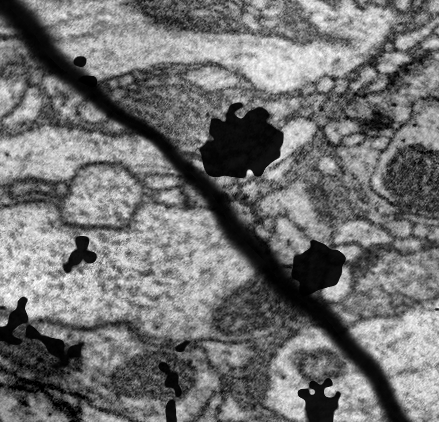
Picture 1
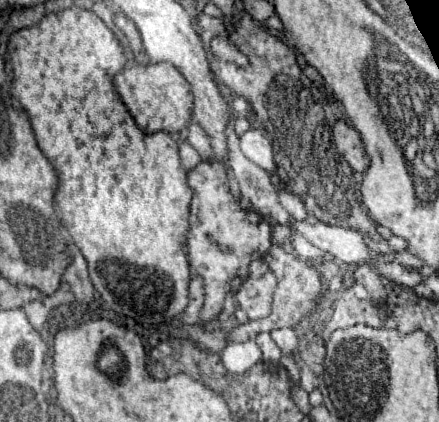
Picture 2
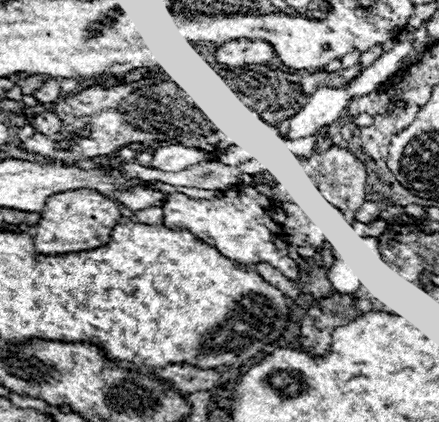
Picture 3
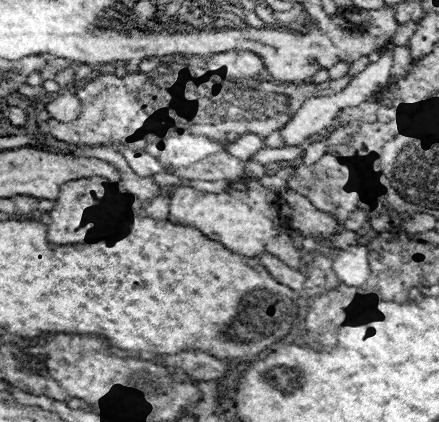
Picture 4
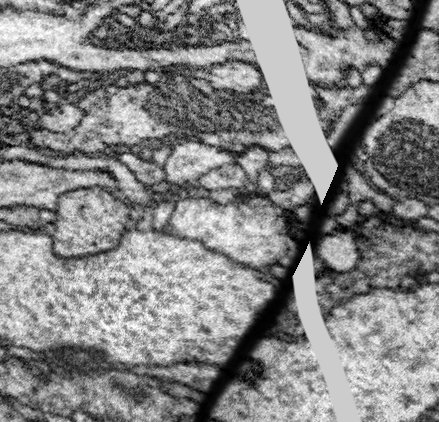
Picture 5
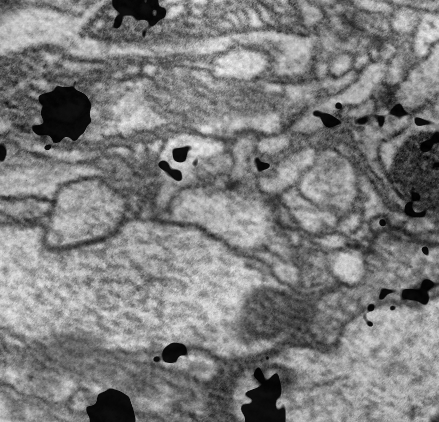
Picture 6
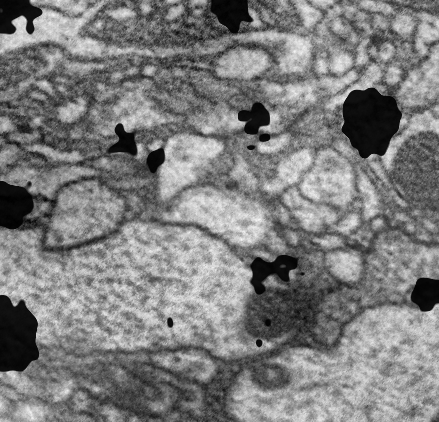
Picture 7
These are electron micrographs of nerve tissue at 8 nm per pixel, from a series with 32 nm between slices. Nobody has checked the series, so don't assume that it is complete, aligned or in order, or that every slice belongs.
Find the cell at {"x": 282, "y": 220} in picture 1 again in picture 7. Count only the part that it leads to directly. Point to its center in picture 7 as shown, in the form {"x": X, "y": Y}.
{"x": 314, "y": 219}

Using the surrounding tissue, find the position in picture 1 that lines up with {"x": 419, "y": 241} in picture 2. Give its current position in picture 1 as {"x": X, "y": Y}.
{"x": 336, "y": 61}

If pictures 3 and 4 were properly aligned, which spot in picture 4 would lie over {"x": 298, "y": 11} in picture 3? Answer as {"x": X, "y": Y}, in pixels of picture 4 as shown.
{"x": 284, "y": 24}

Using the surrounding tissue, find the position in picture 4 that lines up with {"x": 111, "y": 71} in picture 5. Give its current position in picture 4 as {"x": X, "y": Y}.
{"x": 109, "y": 62}

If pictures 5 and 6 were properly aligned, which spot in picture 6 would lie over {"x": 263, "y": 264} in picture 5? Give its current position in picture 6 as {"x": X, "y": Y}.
{"x": 253, "y": 251}

